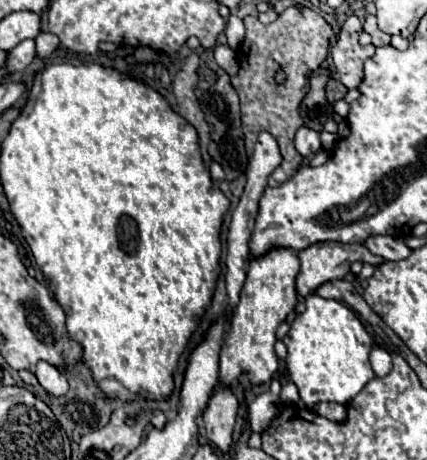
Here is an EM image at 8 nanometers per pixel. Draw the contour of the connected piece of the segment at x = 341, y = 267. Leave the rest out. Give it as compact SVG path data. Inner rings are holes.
M315 243L299 255L301 271L297 275L297 293L309 295L321 283L331 279L343 279L349 273L349 265L357 261L379 265L383 259L377 259L365 245L347 245L347 243Z

